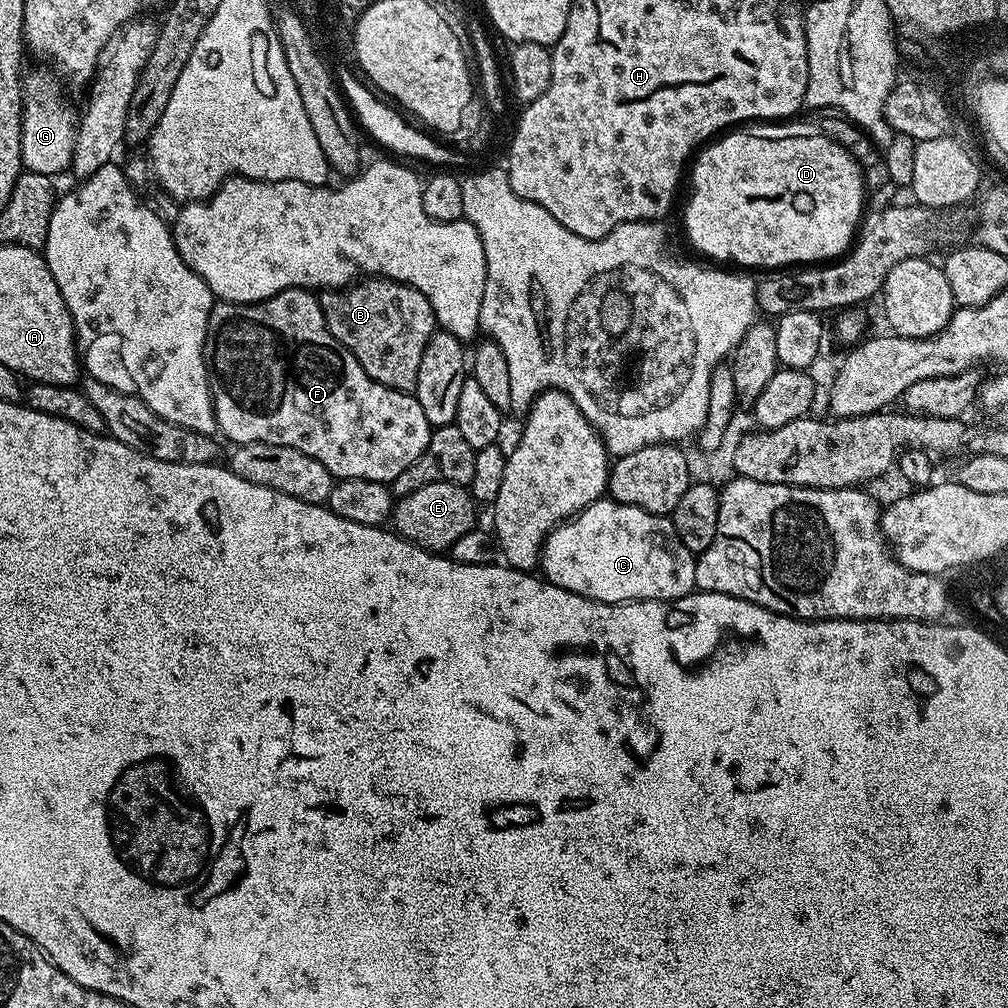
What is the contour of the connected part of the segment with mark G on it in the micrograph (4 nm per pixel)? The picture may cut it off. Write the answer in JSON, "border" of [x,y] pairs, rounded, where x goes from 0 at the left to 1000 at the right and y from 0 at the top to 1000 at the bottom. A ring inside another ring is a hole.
{"border":[[[51,70],[48,71],[32,71],[29,75],[27,72],[22,79],[24,88],[22,157],[27,170],[56,177],[59,176],[59,171],[66,172],[70,168],[77,111],[67,104],[67,99],[63,96],[63,87],[59,83],[61,80]]]}

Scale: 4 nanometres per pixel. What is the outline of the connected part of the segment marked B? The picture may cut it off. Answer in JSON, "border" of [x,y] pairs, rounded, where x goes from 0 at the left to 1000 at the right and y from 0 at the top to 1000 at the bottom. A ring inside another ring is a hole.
{"border":[[[357,276],[340,288],[318,289],[315,297],[327,331],[355,355],[355,363],[371,379],[396,389],[412,390],[423,339],[435,325],[423,292],[394,278]]]}

